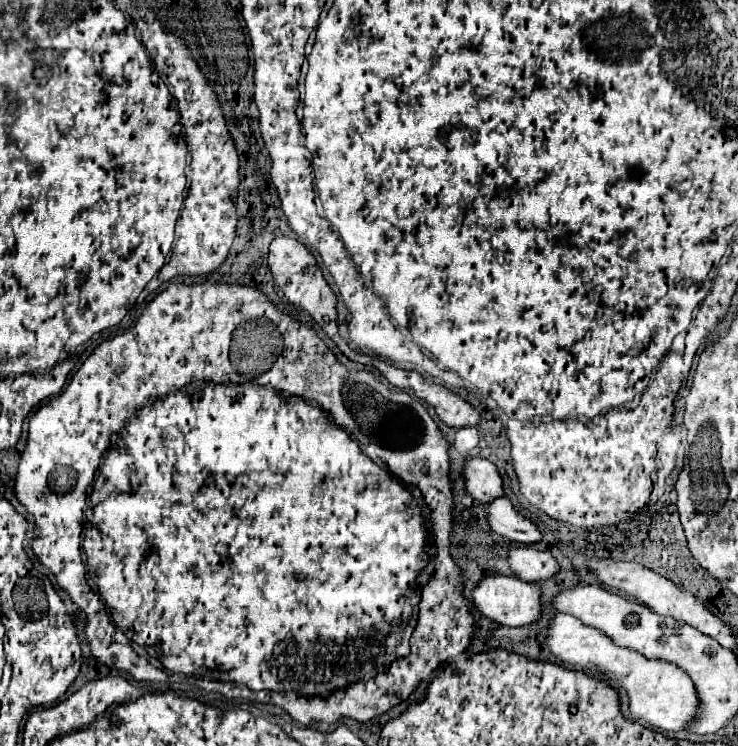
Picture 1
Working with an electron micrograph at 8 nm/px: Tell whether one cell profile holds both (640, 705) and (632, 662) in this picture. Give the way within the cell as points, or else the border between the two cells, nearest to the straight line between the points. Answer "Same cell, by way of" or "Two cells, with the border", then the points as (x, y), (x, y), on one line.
Same cell, by way of (638, 684)

